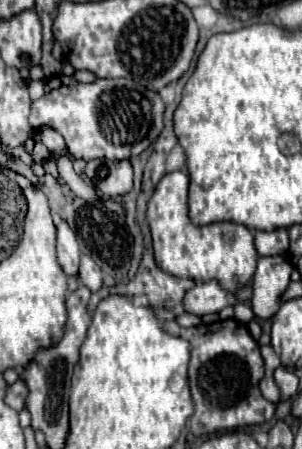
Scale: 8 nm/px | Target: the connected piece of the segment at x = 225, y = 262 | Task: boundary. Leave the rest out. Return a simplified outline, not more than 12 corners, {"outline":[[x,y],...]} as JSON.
{"outline":[[188,175],[162,177],[148,203],[156,265],[216,279],[252,281],[252,231],[188,219]]}

